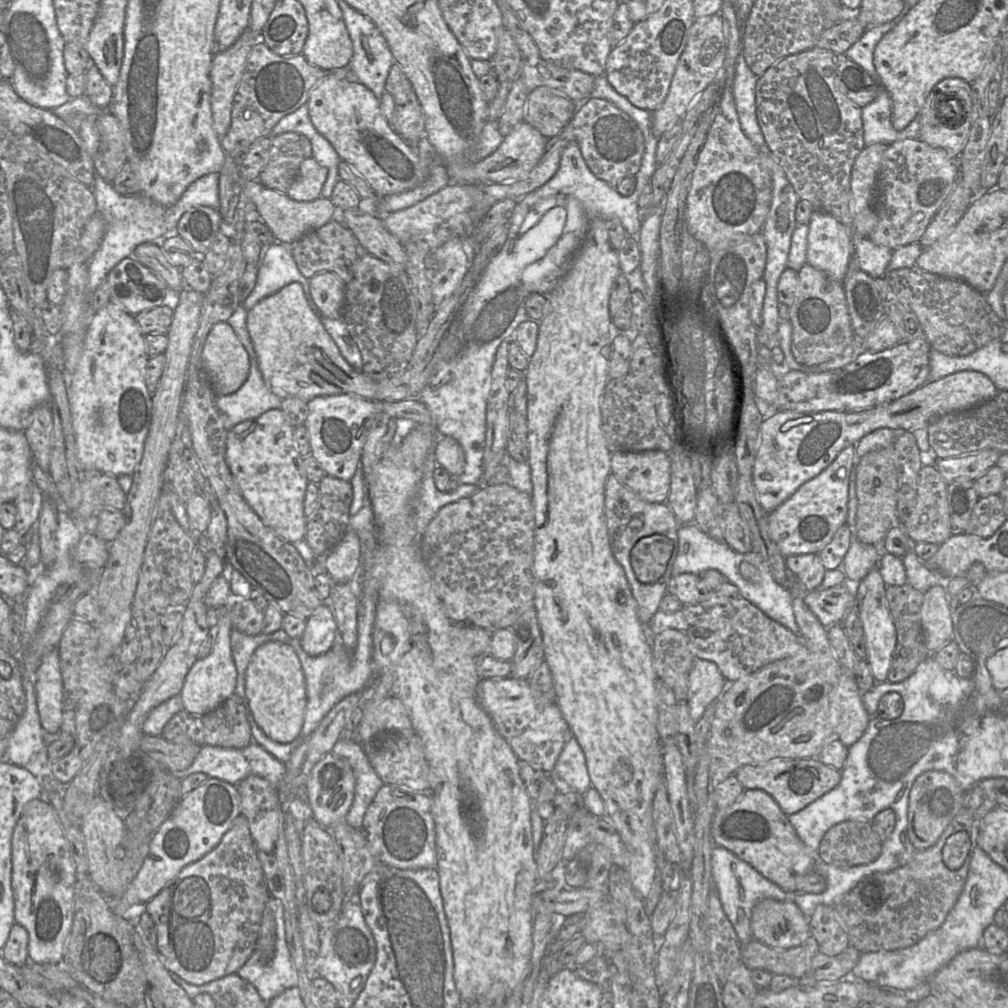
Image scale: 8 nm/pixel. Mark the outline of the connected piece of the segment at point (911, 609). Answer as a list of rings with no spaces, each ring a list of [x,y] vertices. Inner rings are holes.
[[[906,583],[902,586],[887,586],[886,598],[897,634],[896,646],[886,681],[898,683],[909,677],[916,667],[930,655],[924,644],[921,622],[921,606],[924,601],[924,592]]]

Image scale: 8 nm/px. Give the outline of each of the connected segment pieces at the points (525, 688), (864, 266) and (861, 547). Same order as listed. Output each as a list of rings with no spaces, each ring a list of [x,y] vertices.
[[[512,676],[481,679],[477,687],[477,700],[520,762],[526,762],[535,769],[553,772],[564,746],[572,736],[557,704],[541,703],[532,693],[529,679]]]
[[[852,233],[853,259],[858,267],[877,279],[886,274],[888,264],[892,257],[891,249],[874,244],[868,238]]]
[[[851,534],[851,543],[841,565],[846,580],[853,585],[858,584],[871,569],[879,565],[883,552],[882,545],[863,543]]]

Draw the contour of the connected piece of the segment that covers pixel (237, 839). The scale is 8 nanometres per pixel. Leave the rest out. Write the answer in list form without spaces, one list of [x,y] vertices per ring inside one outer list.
[[[243,815],[236,817],[219,844],[200,860],[183,868],[146,903],[156,933],[156,951],[165,968],[187,983],[203,985],[236,973],[256,949],[263,914],[271,900],[257,851]]]

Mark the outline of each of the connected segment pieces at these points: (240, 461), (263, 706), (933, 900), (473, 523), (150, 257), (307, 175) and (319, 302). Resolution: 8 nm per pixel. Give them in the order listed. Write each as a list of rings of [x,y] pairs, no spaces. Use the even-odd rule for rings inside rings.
[[[272,409],[254,420],[233,426],[227,434],[225,448],[226,463],[245,501],[265,526],[291,544],[305,539],[307,518],[304,514],[304,500],[309,484],[303,468],[303,457],[295,446],[293,433],[294,427],[289,424],[281,409]]]
[[[269,641],[253,653],[245,673],[245,692],[255,722],[267,737],[290,743],[301,732],[306,703],[306,682],[297,653],[290,644]]]
[[[964,806],[935,844],[916,851],[915,857],[904,866],[864,877],[843,896],[834,905],[834,909],[848,935],[849,945],[861,953],[904,949],[938,929],[956,904],[965,885],[973,852],[978,846],[981,817],[975,810]],[[958,831],[968,833],[970,849],[963,865],[950,870],[943,862],[942,850],[947,838]]]
[[[488,484],[481,486],[470,497],[442,507],[437,515],[428,524],[422,540],[421,555],[430,569],[436,592],[439,596],[448,617],[456,624],[469,624],[483,628],[491,634],[510,628],[512,624],[530,607],[534,606],[534,577],[533,577],[533,550],[534,550],[535,518],[532,504],[532,495],[520,492],[515,487],[502,484]]]
[[[142,243],[135,248],[132,256],[158,274],[170,289],[181,292],[186,287],[181,269],[169,262],[160,243]]]
[[[311,156],[302,161],[299,171],[286,194],[294,201],[314,201],[321,196],[326,177],[327,169],[321,167]]]
[[[320,272],[309,279],[311,296],[321,315],[339,319],[345,301],[345,284],[333,272]]]

